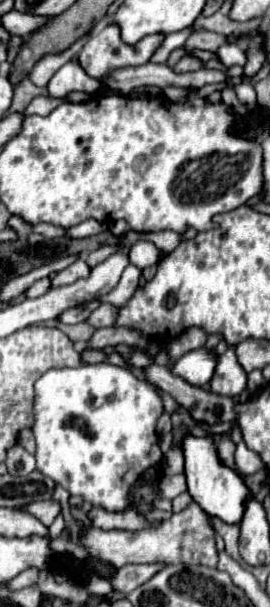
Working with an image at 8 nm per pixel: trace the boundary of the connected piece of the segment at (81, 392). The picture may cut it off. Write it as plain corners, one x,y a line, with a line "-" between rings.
107,363
51,369
35,383
35,425
31,431
37,441
37,471
57,481
71,495
79,495
93,503
93,507
121,511
131,503
139,507
141,513
147,513
149,503
159,497
159,485
157,481
139,485
139,479
145,469
161,465
159,439
155,433
155,423
161,413
163,403
157,389
137,379
127,369

